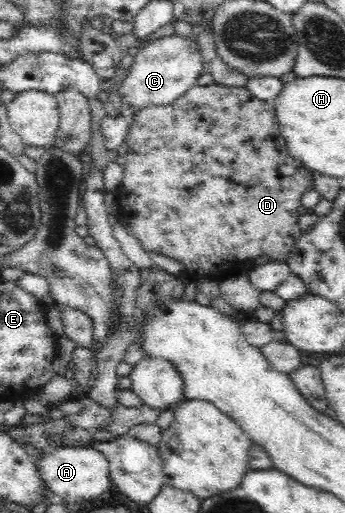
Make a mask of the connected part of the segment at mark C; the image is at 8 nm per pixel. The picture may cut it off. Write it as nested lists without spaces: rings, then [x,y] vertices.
[[[177,34],[146,43],[132,64],[118,85],[118,94],[122,105],[136,109],[171,104],[196,84],[196,78],[204,72],[198,44],[191,38],[182,38]]]

